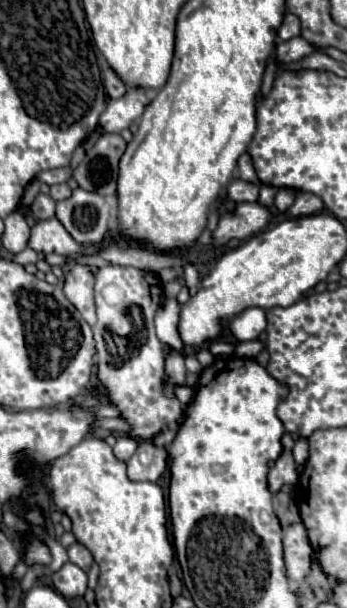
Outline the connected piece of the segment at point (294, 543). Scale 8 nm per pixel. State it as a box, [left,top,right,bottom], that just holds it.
[284,523,312,585]

